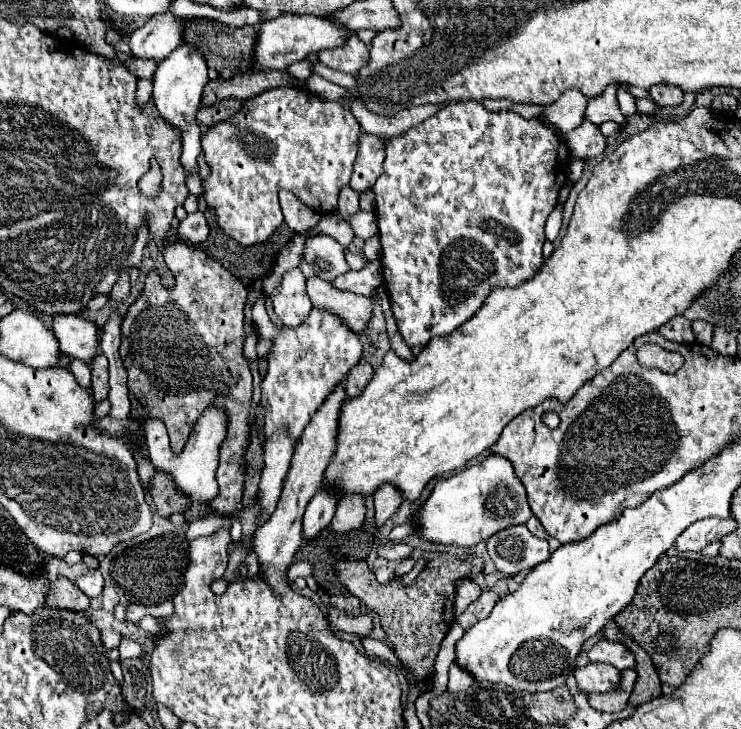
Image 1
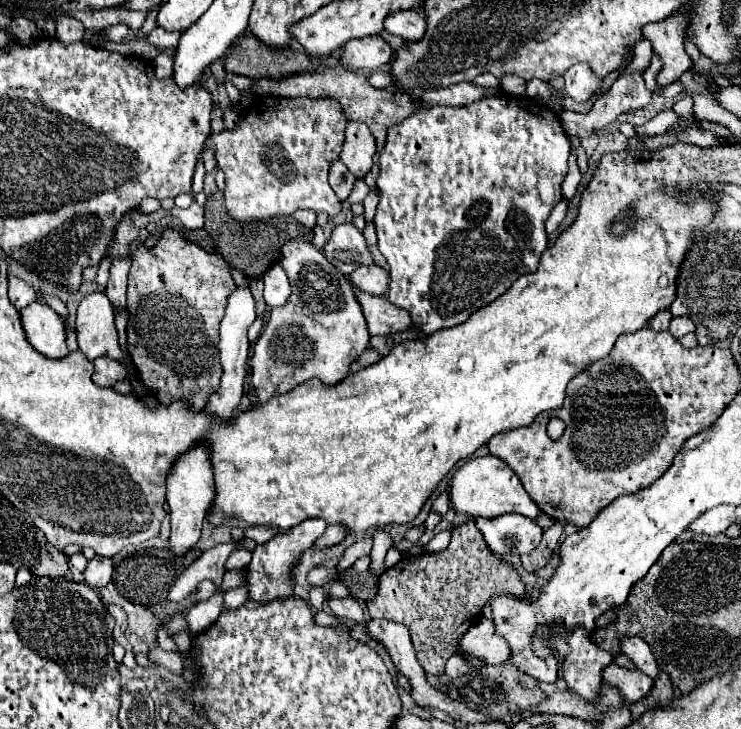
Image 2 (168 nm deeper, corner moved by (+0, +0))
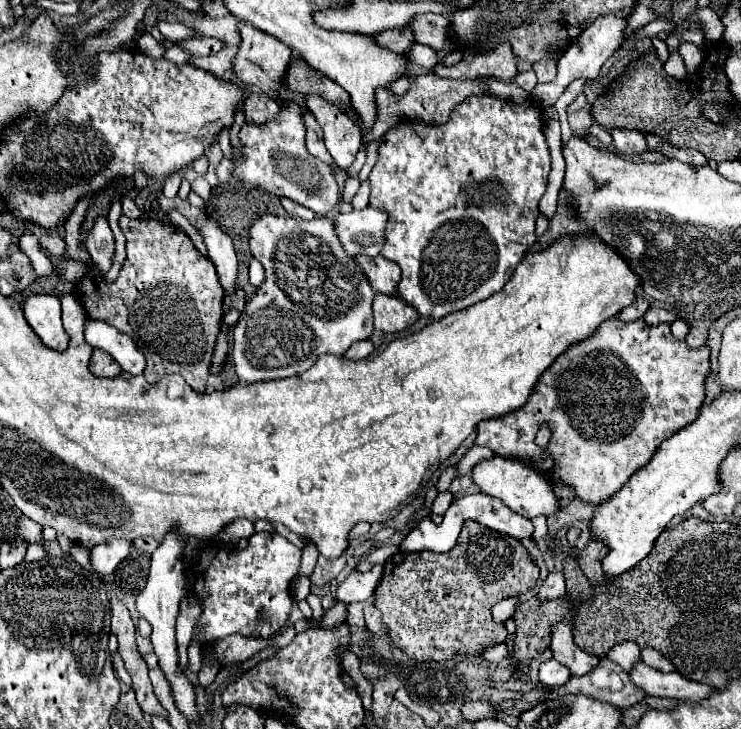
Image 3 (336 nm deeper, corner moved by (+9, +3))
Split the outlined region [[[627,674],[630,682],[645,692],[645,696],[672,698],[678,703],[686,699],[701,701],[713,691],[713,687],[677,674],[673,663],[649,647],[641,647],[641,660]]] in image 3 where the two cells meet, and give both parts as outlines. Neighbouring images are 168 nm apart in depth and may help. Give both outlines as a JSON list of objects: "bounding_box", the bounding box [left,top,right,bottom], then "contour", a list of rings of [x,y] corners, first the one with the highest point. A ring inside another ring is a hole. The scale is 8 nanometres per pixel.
[{"bounding_box":[641,647,675,673],"contour":[[[641,647],[641,661],[646,663],[648,667],[653,667],[654,670],[660,671],[661,673],[674,672],[675,670],[673,663],[670,663],[658,651],[649,647]]]},{"bounding_box":[627,660,713,703],"contour":[[[641,660],[637,661],[627,674],[630,682],[638,690],[645,692],[645,696],[672,698],[678,703],[686,699],[701,701],[713,691],[713,687],[685,679],[675,670],[661,673]]]}]

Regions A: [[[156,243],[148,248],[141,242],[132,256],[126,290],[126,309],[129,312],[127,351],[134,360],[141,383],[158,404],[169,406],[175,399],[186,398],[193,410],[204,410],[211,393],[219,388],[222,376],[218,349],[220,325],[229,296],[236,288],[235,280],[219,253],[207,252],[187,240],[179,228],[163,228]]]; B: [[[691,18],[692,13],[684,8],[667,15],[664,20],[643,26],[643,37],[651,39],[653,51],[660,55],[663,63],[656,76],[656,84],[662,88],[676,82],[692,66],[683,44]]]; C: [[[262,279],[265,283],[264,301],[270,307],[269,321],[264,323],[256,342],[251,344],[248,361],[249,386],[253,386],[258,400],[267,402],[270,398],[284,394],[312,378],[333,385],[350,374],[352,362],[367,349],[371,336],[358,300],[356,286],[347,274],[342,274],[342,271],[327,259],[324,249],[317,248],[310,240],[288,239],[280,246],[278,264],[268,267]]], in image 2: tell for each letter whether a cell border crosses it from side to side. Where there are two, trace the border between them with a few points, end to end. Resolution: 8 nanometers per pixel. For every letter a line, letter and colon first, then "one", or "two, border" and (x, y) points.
A: one
B: one
C: two, border (279, 263), (286, 275), (290, 293), (282, 305), (270, 308)

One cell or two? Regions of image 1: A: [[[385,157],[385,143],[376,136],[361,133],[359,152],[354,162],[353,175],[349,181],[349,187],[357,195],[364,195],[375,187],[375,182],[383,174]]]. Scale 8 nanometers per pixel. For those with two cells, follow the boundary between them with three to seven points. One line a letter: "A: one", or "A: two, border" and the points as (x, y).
A: one

